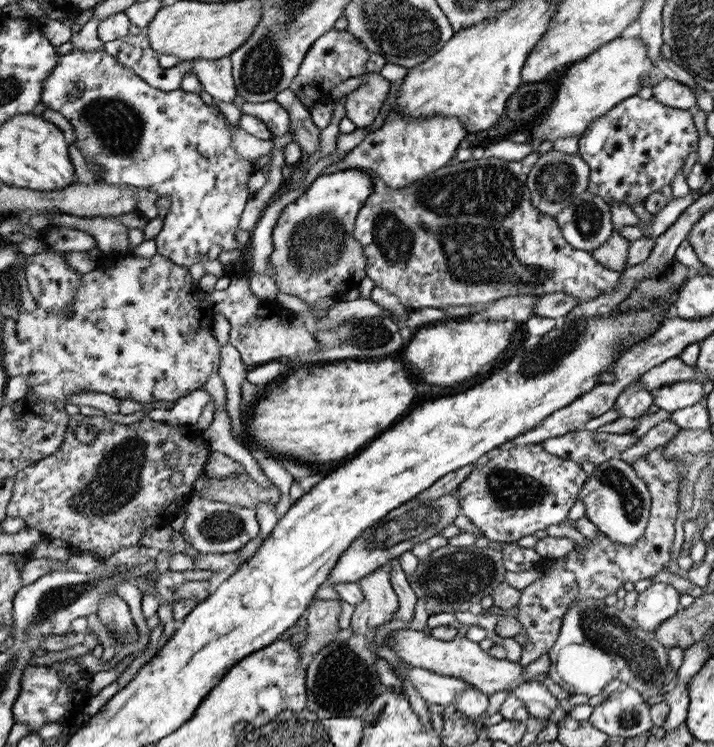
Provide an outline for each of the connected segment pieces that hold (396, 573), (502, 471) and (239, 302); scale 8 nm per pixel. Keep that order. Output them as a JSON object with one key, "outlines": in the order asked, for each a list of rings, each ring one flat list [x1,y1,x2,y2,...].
{"outlines":[[[400,556,390,560,389,564,392,565,390,583,392,583,392,587,394,587,399,599,398,611,394,613,393,619,398,620,398,622,412,622,414,620,414,608,416,608,417,597,401,567]],[[538,442,504,448,499,456,470,472,454,493,460,499,460,509,464,516,467,516,486,538,494,542,516,543,522,536,546,530,551,524,566,520,587,478,588,475,580,464,546,453]],[[231,277,226,289,214,290,210,296,214,313,226,317,232,325,229,344,238,350,246,368,277,360,289,362,294,356,318,352,316,338,306,328,307,321,274,301,258,300,252,294,247,278]]]}

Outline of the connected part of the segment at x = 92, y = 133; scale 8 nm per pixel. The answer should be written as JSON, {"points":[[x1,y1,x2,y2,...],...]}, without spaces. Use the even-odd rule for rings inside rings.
{"points":[[72,50,68,54,60,56,60,62,56,63,55,70,52,70,48,78,44,79,41,102,45,104,46,108,62,113,62,115,72,123,73,133,70,133,70,137,73,138,73,144,76,144,76,148,84,155,84,158,92,158,94,160,98,168,97,172,102,178,100,182,110,185,134,187,134,193,136,193,136,197,138,197,136,210,144,213,144,216,146,216,148,220,158,216,158,206,156,205,156,200,158,200,158,198,166,196,166,198,172,200,170,202,170,209,163,218,162,230,154,238,157,243,158,254,175,261,176,264,190,267,192,264,199,262,202,255,206,255,214,244,220,244,222,250,242,249,236,240,235,232,236,228,239,226,242,212,251,196,247,186,248,179,250,175,256,172,256,168,254,168,252,161,242,158,242,156,236,152,236,148,232,146,232,130,229,128,229,125,232,124,228,123,220,110,216,110,216,108,212,108,212,106,206,104,199,93,186,92,182,88,170,90,168,92,154,88,136,75,133,70,126,68,123,64,119,64,118,60,105,50,88,52]]}

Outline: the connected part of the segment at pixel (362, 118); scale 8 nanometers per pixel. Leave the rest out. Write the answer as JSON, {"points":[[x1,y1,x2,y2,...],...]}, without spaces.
{"points":[[366,70,361,78,366,83,349,93,344,104,346,117,356,124,356,128,371,127,375,123,380,108,390,92,391,84,378,72]]}

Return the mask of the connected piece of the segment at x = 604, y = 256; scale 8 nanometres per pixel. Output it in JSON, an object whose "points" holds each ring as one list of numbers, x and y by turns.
{"points":[[615,230,608,240,591,252,596,262,604,265,606,268,622,272,628,266,628,253,631,240,624,238]]}

